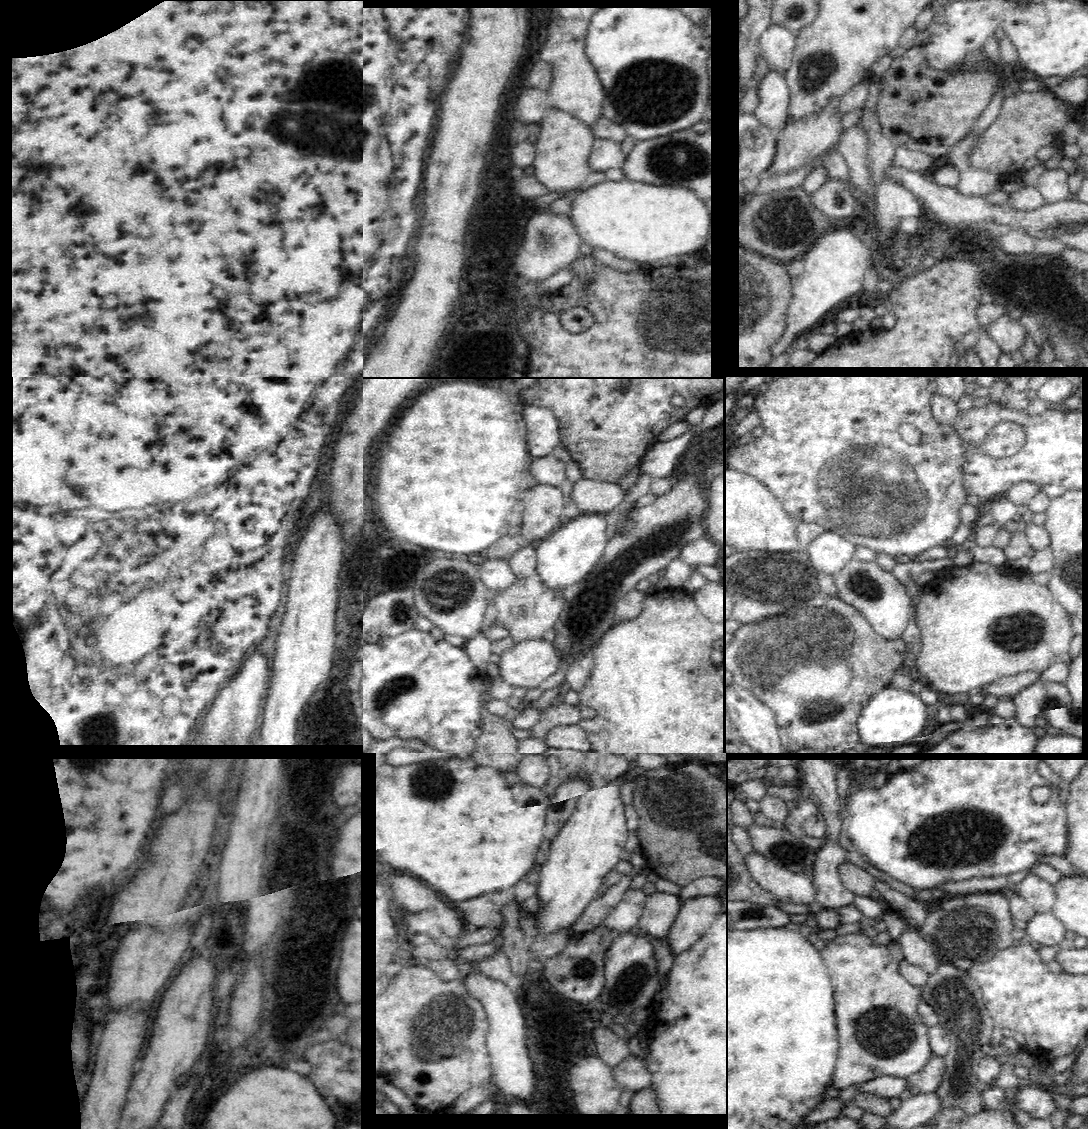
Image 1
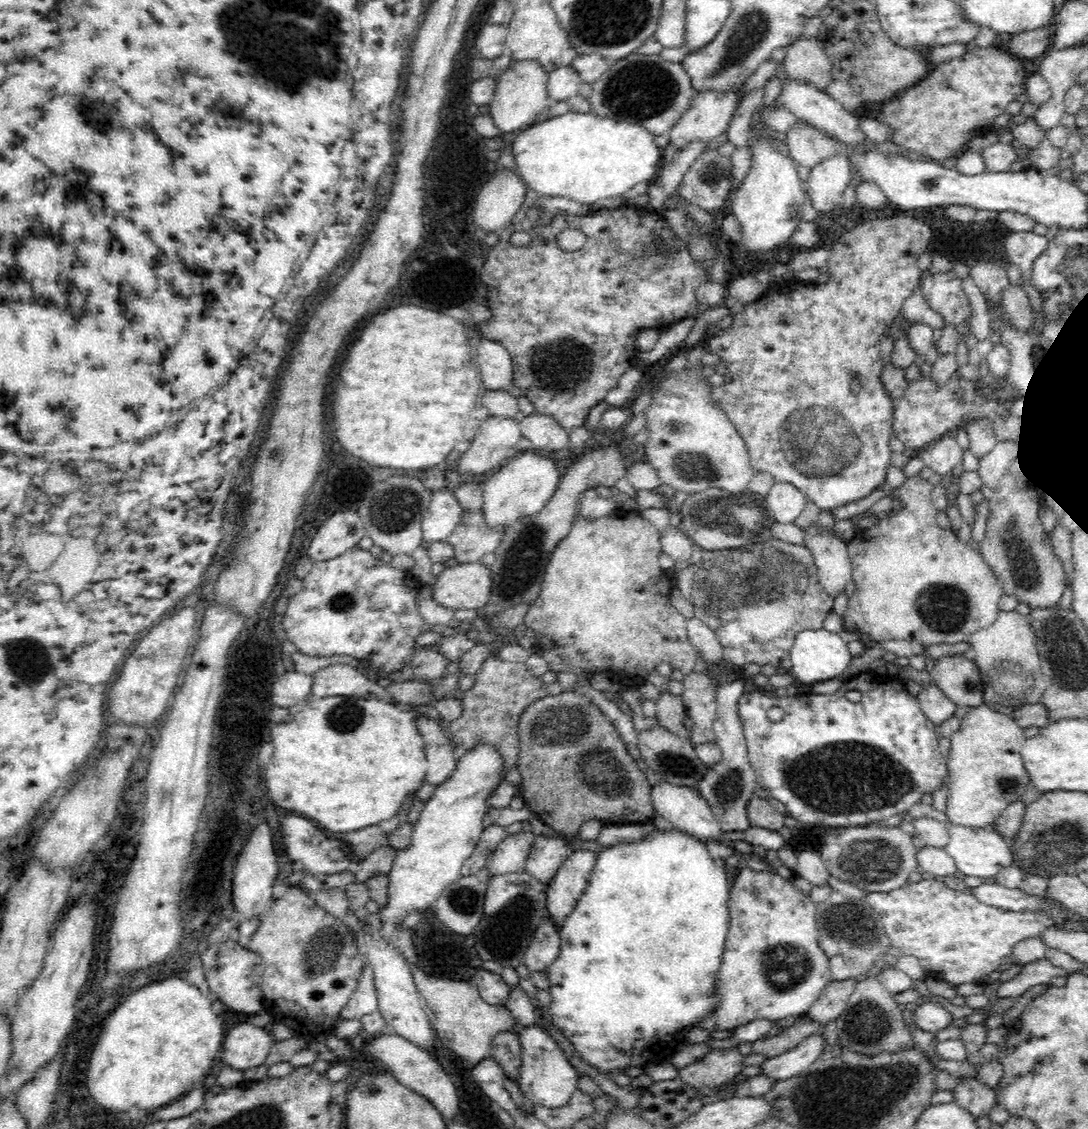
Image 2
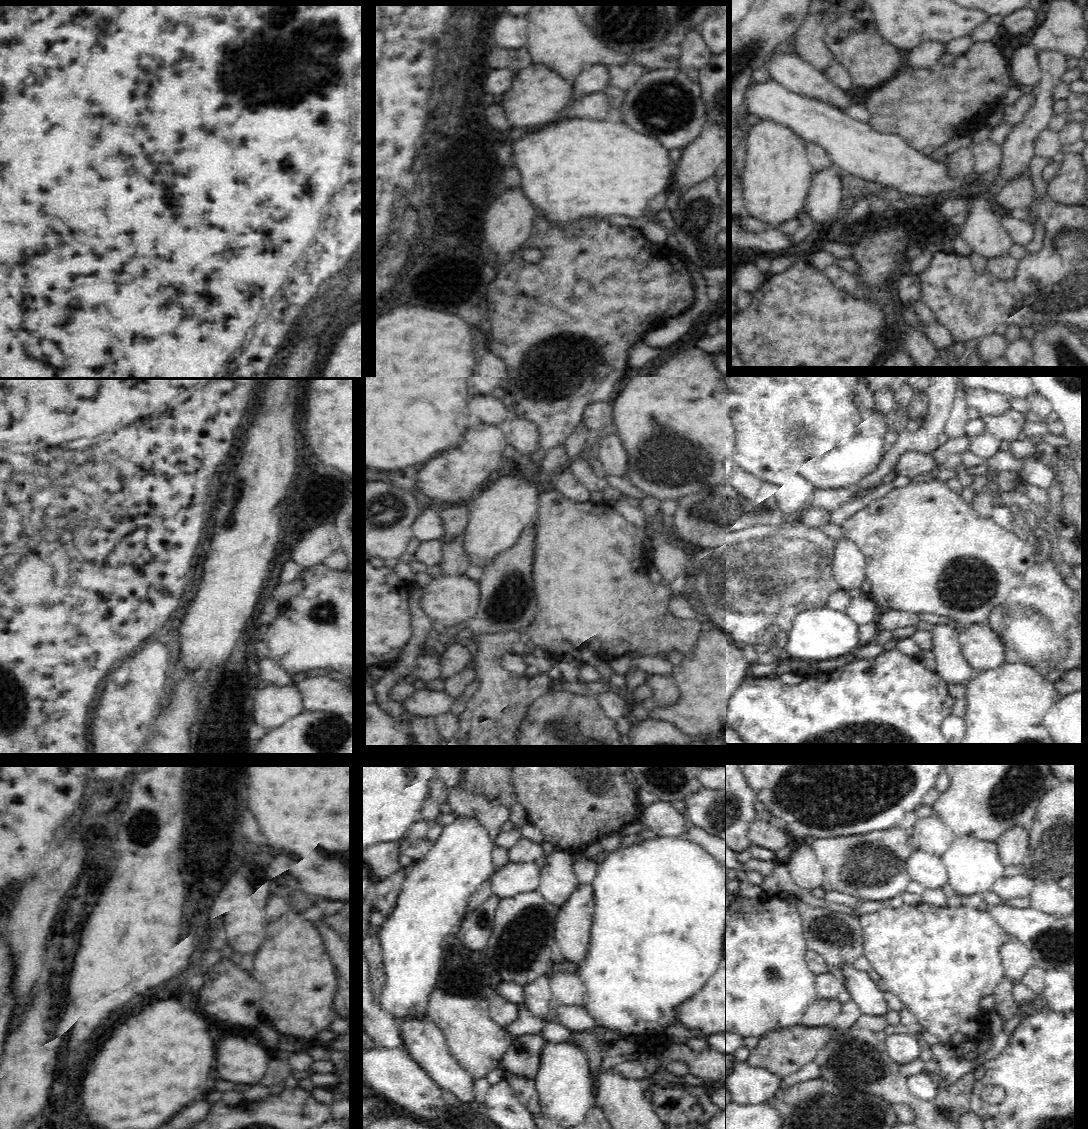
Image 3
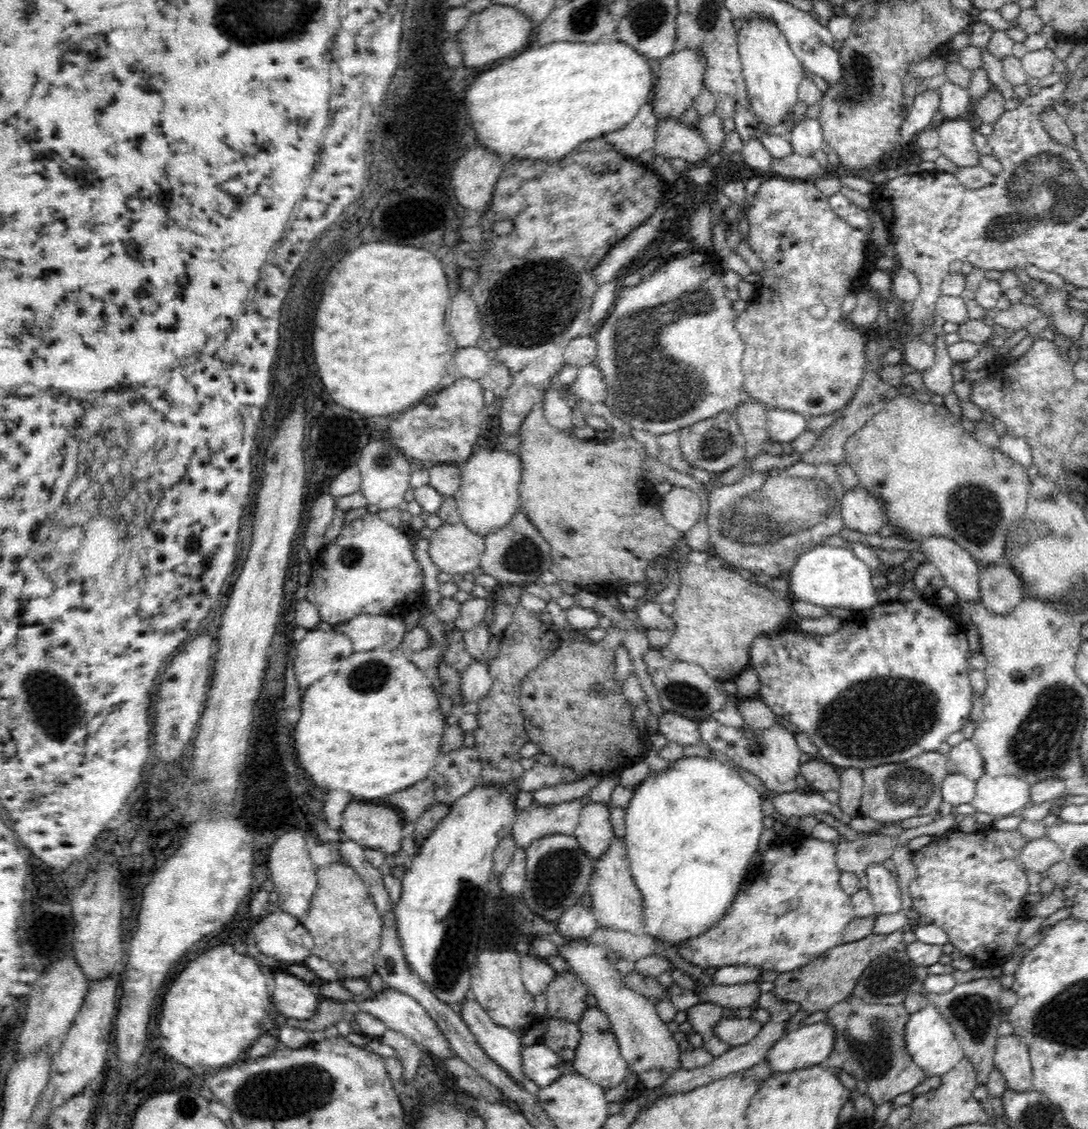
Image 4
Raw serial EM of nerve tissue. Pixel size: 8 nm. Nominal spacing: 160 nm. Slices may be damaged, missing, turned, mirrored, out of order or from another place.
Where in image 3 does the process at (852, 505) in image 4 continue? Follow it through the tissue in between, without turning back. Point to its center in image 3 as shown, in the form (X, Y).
(850, 572)

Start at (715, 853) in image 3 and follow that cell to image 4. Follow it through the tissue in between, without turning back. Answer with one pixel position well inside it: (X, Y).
(789, 805)

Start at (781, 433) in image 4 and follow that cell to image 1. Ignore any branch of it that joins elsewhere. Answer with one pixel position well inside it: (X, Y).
(830, 553)

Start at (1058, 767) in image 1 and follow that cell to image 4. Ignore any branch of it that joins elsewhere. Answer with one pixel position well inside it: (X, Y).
(959, 570)

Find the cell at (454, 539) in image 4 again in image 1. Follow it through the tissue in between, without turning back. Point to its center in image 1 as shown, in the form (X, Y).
(527, 665)

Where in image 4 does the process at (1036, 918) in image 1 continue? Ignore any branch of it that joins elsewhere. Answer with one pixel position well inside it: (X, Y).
(957, 790)

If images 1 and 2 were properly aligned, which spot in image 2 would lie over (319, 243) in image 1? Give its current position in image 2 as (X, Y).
(261, 150)

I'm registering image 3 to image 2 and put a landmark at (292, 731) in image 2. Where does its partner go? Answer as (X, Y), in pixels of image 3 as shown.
(279, 748)

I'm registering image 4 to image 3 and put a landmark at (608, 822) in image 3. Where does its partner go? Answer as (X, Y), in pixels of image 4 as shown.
(647, 752)

